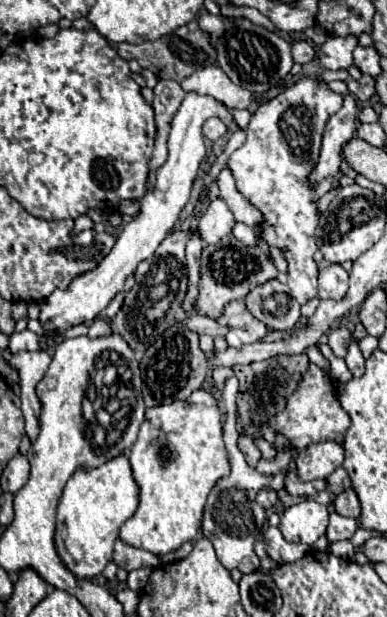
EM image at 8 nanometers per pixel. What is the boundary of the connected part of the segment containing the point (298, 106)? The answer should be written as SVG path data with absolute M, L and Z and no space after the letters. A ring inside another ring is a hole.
M301 77L295 85L285 87L275 99L263 103L257 113L249 121L249 131L245 143L229 157L229 171L235 177L239 193L255 205L263 213L263 239L273 247L287 247L289 251L285 257L289 259L289 289L291 295L305 303L317 295L317 263L313 261L313 253L317 251L315 243L315 227L319 223L317 205L313 203L313 189L307 185L307 173L315 167L315 161L319 157L319 145L323 127L327 123L327 117L335 111L339 111L339 105L343 105L343 97L333 93L329 85L317 77Z

